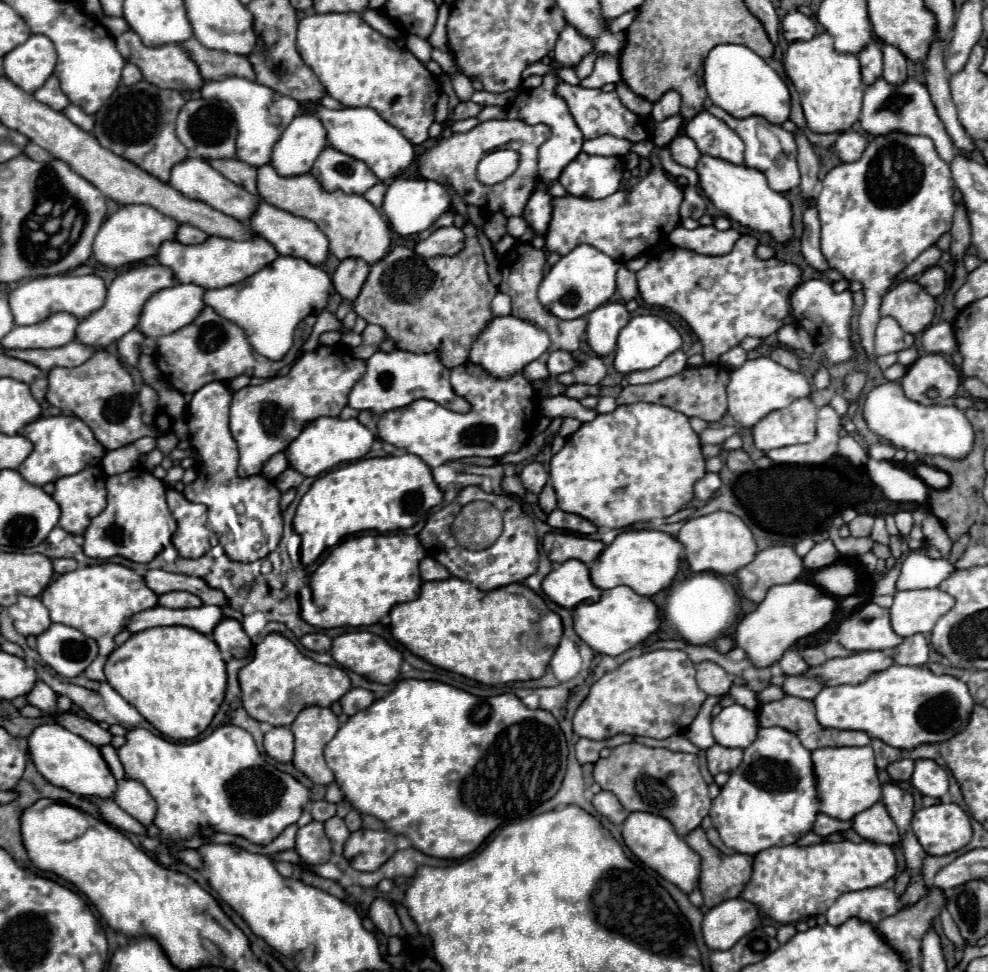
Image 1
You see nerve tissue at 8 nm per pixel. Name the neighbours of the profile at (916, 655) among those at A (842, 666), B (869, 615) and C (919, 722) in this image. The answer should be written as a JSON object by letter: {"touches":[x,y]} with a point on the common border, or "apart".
{"A":{"touches":[891,656]},"B":{"touches":[896,645]},"C":{"touches":[909,665]}}

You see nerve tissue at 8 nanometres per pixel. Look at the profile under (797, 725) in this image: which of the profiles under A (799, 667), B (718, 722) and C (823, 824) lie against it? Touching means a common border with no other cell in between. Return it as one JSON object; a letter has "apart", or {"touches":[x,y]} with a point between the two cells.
{"A":"apart","B":{"touches":[757,720]},"C":"apart"}

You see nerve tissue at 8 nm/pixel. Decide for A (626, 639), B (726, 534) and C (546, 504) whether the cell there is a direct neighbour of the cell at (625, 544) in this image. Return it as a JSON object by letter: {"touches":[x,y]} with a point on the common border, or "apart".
{"A":{"touches":[629,587]},"B":{"touches":[683,546]},"C":"apart"}

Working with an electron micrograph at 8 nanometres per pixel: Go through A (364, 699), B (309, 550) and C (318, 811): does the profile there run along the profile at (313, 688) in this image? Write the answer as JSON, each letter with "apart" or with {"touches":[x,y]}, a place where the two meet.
{"A":{"touches":[344,693]},"B":"apart","C":"apart"}

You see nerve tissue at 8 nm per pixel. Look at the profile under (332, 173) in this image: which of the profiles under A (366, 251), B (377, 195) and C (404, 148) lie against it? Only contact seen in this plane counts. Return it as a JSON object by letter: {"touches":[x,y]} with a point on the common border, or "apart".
{"A":{"touches":[334,189]},"B":{"touches":[371,187]},"C":{"touches":[355,159]}}

